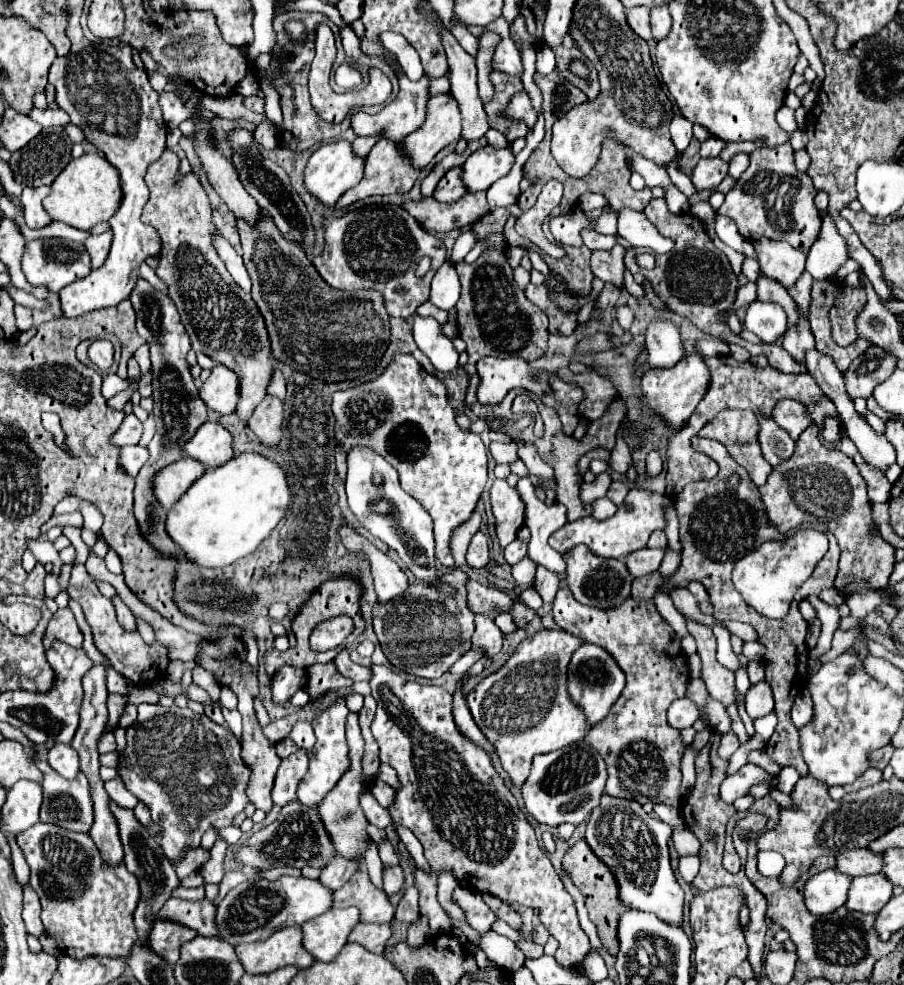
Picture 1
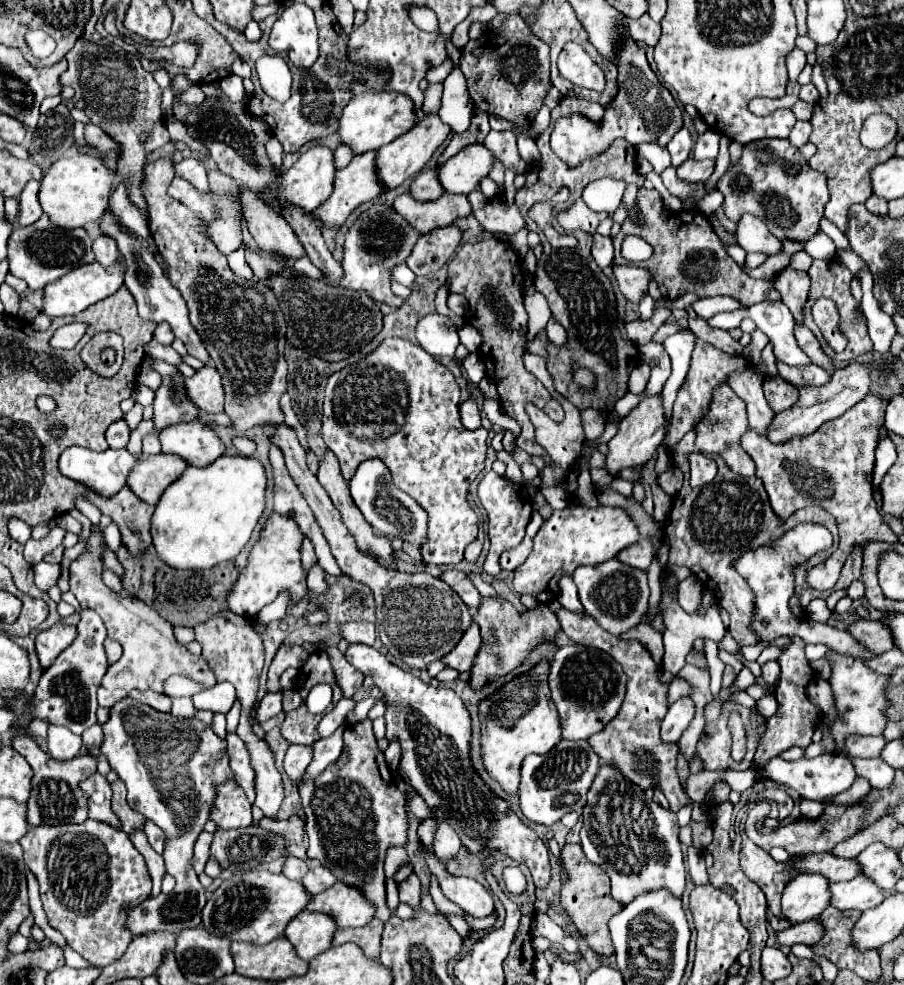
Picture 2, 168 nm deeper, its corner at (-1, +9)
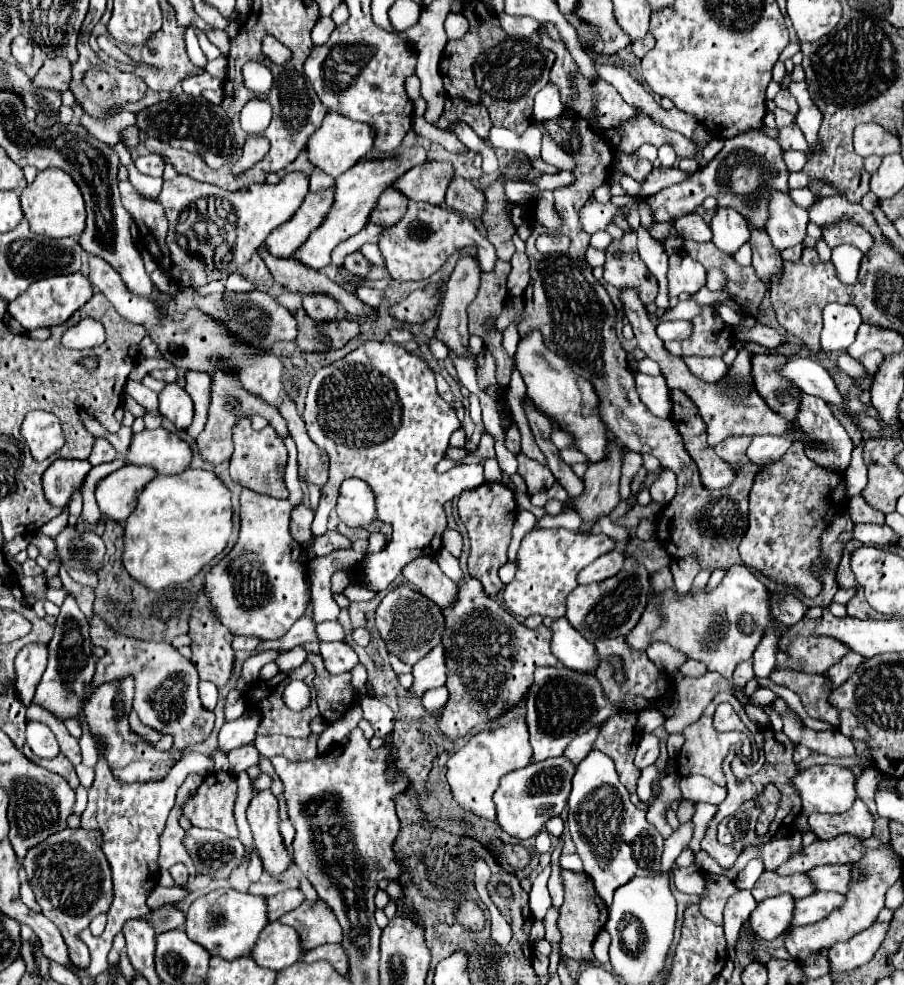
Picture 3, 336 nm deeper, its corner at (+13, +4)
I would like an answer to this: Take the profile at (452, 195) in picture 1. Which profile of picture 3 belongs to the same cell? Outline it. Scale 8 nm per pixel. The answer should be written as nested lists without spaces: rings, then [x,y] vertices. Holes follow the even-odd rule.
[[[391,187],[391,189],[385,189],[385,193],[381,193],[379,203],[371,213],[369,221],[389,227],[401,221],[401,217],[405,215],[405,209],[407,209],[407,197],[401,191]]]

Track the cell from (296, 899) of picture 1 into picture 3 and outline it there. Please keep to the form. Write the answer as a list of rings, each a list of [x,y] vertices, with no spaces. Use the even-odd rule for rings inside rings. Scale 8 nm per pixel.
[[[215,889],[199,899],[195,899],[187,911],[185,931],[189,939],[199,941],[211,955],[221,955],[225,959],[237,959],[249,955],[257,937],[267,927],[267,897],[241,893],[237,889]]]

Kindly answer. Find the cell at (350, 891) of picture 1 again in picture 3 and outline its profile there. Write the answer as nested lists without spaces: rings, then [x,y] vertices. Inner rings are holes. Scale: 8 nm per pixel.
[[[323,899],[313,903],[305,901],[297,909],[281,915],[279,921],[299,931],[305,949],[313,949],[325,943],[341,943],[343,939],[343,929]]]

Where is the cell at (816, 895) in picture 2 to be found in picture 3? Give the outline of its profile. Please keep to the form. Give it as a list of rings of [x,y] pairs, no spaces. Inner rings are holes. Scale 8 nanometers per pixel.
[[[789,893],[761,901],[757,909],[751,913],[751,925],[755,935],[759,935],[765,941],[775,939],[777,935],[789,929],[793,913],[795,913],[795,897]]]

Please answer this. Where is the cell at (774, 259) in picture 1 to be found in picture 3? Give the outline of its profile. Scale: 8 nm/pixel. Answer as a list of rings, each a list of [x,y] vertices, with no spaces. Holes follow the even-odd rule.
[[[717,209],[715,217],[711,219],[713,243],[723,253],[737,253],[737,249],[749,243],[749,227],[747,221],[735,209]]]

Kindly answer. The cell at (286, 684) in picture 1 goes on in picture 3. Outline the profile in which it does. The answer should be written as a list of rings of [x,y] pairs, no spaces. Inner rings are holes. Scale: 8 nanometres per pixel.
[[[249,707],[239,719],[225,721],[225,725],[219,731],[219,747],[227,753],[235,747],[253,743],[259,723],[261,723],[261,715],[253,707]]]

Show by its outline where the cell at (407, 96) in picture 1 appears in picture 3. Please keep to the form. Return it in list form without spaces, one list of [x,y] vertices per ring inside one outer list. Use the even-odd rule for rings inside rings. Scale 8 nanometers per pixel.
[[[327,113],[323,119],[321,129],[317,129],[317,133],[313,133],[313,137],[309,139],[307,151],[309,151],[309,161],[323,169],[327,175],[331,177],[339,177],[341,173],[345,173],[349,167],[353,167],[353,163],[357,163],[359,159],[363,159],[367,153],[373,151],[373,141],[375,141],[375,129],[371,125],[353,121],[345,115],[339,113]]]

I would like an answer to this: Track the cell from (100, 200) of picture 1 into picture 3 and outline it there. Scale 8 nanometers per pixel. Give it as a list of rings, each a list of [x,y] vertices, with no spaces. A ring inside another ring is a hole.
[[[49,167],[45,171],[39,171],[35,181],[21,191],[21,207],[33,233],[59,239],[59,237],[79,235],[85,229],[83,193],[79,185],[73,181],[73,177],[63,169]]]

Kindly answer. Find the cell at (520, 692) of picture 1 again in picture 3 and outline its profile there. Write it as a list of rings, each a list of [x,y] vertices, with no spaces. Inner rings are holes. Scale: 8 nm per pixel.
[[[515,717],[509,725],[481,731],[473,735],[465,747],[461,747],[457,753],[453,753],[447,761],[447,779],[453,791],[455,801],[459,801],[465,809],[471,809],[475,815],[485,819],[495,819],[495,805],[493,805],[493,793],[497,791],[499,779],[523,765],[529,765],[533,759],[533,749],[529,743],[529,731],[525,717]]]

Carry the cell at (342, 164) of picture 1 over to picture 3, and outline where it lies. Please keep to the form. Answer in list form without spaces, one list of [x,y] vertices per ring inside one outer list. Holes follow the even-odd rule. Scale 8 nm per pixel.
[[[303,171],[285,173],[277,185],[251,183],[247,189],[237,191],[225,191],[185,175],[163,181],[161,205],[169,219],[167,245],[175,265],[183,271],[191,271],[197,285],[227,279],[239,265],[249,261],[273,229],[293,217],[307,193],[309,175]]]

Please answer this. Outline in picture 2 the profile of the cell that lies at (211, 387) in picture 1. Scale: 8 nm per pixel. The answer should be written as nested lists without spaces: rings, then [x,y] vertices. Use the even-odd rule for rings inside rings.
[[[203,366],[185,380],[187,398],[207,414],[223,412],[223,386],[221,376],[213,366]]]

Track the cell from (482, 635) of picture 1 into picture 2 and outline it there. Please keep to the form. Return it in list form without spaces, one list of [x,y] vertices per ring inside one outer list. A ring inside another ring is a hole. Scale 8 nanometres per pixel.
[[[471,624],[467,628],[467,632],[461,636],[461,640],[457,642],[455,650],[449,652],[447,656],[441,658],[441,662],[449,668],[455,668],[457,672],[467,672],[473,666],[473,660],[481,648],[481,636],[479,636],[479,628],[477,624]]]

